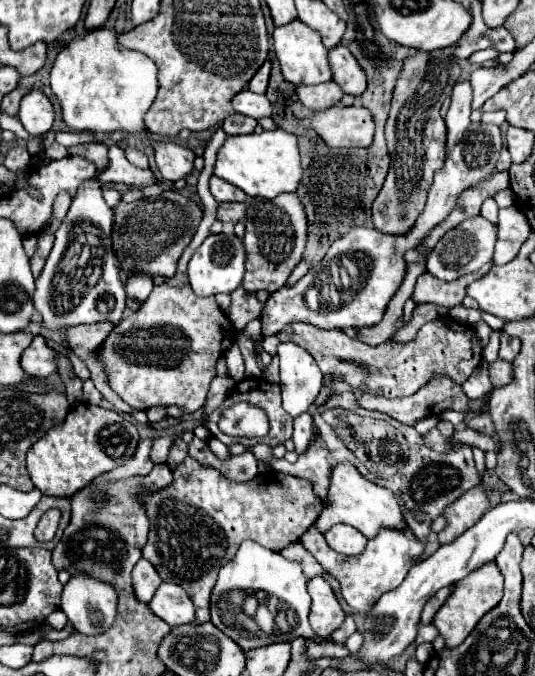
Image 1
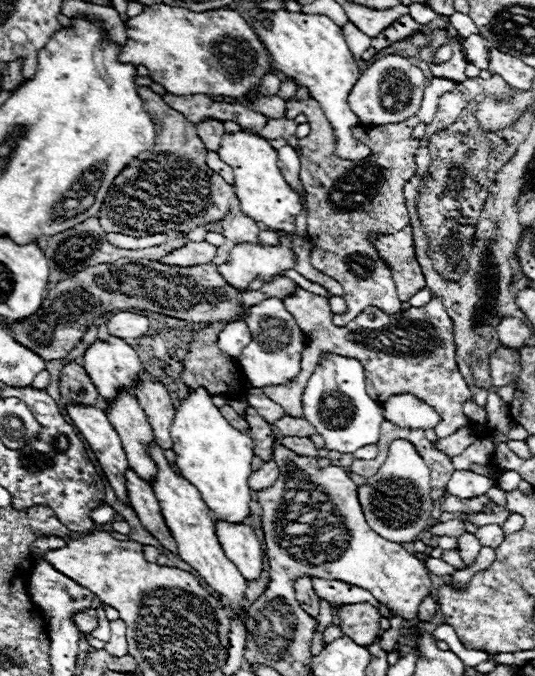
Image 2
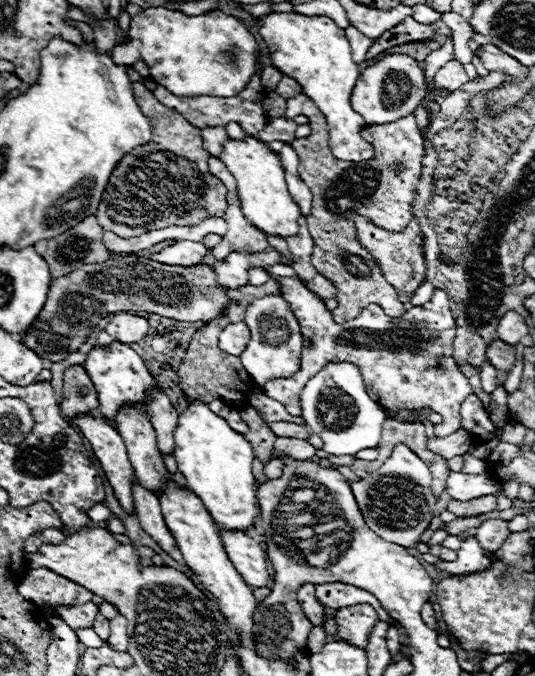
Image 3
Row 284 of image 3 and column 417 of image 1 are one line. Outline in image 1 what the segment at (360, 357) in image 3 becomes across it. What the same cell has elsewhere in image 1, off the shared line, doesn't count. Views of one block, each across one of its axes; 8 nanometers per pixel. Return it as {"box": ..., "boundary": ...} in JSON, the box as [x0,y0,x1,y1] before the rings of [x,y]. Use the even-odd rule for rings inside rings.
{"box":[412,262,492,306],"boundary":[[[492,262],[484,264],[484,268],[480,268],[480,272],[472,272],[468,276],[462,276],[460,280],[452,280],[452,282],[442,282],[430,274],[422,274],[416,282],[412,300],[416,304],[438,304],[438,306],[458,306],[462,304],[464,296],[466,296],[466,288],[468,284],[472,284],[472,280],[478,280],[480,276],[484,276],[488,270],[492,268]]]}

